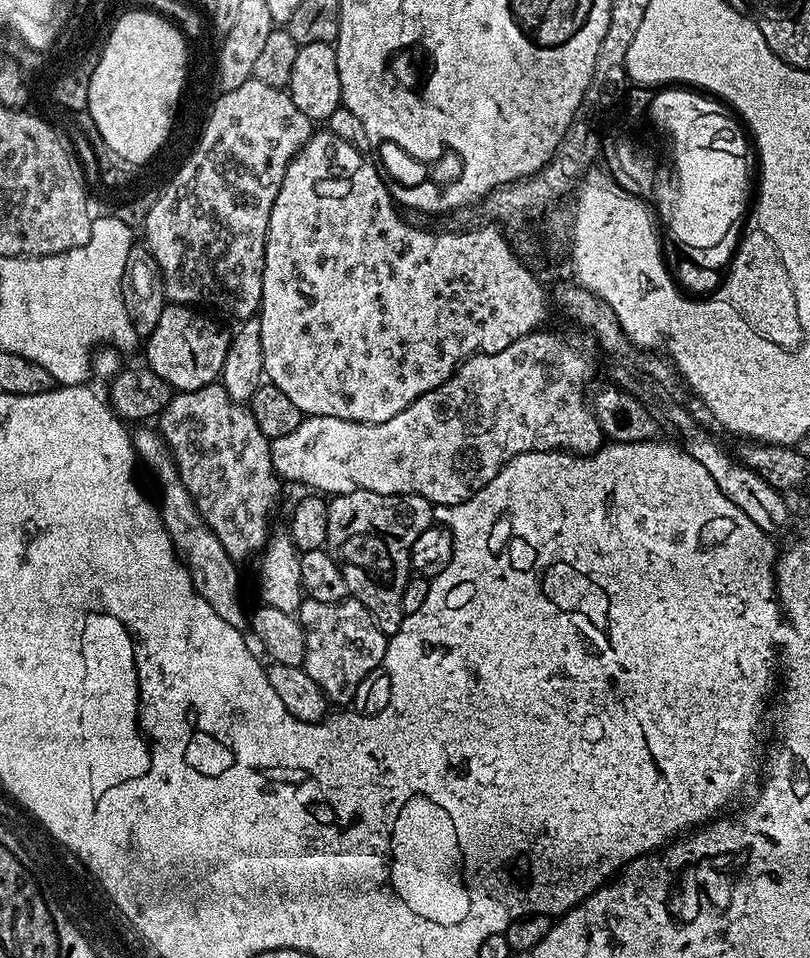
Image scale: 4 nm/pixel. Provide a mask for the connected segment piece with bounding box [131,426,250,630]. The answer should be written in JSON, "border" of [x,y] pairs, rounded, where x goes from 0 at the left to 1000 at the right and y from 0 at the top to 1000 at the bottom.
{"border":[[[173,445],[169,451],[162,452],[163,463],[168,468],[169,477],[178,480],[193,492],[193,497],[198,500],[198,522],[195,521],[195,533],[198,543],[207,555],[207,561],[212,563],[212,570],[217,573],[217,579],[232,594],[233,601],[237,602],[237,611],[264,633],[264,638],[284,653],[301,658],[307,654],[309,647],[301,643],[301,626],[296,623],[296,597],[293,586],[279,578],[274,566],[259,553],[259,549],[249,541],[249,537],[240,528],[235,516],[230,511],[227,504],[222,502],[222,493],[217,490],[217,481],[212,479],[212,474],[207,470],[207,465],[202,462],[201,455],[188,445]]]}

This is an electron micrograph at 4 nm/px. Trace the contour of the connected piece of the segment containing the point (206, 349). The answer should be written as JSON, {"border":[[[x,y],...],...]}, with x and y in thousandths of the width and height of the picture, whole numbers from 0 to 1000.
{"border":[[[209,316],[200,332],[181,351],[178,363],[180,382],[217,409],[238,409],[273,396],[284,358],[283,348],[270,347],[262,334],[246,330],[241,320]]]}

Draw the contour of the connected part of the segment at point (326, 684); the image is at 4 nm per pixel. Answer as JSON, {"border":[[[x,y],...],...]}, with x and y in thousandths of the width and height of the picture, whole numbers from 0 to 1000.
{"border":[[[444,624],[420,626],[415,630],[372,625],[368,646],[375,654],[384,680],[401,681],[405,684],[405,693],[379,694],[378,700],[383,708],[393,712],[393,716],[411,736],[433,736],[447,708],[452,708],[452,704],[457,704],[459,698],[473,694],[479,665],[472,658],[467,658],[457,637],[452,637]]]}

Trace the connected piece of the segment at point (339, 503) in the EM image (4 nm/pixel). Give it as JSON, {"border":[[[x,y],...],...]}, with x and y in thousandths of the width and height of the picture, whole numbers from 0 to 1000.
{"border":[[[435,509],[423,516],[411,517],[405,522],[405,568],[410,570],[416,564],[427,564],[425,555],[415,559],[415,539],[430,539],[430,551],[425,551],[425,555],[436,555],[438,564],[464,564],[464,551],[459,551],[459,542],[467,541],[467,547],[474,547],[474,564],[479,564],[474,572],[509,572],[516,557],[535,550],[536,528],[526,520],[511,516],[483,518],[464,516],[451,509]]]}

